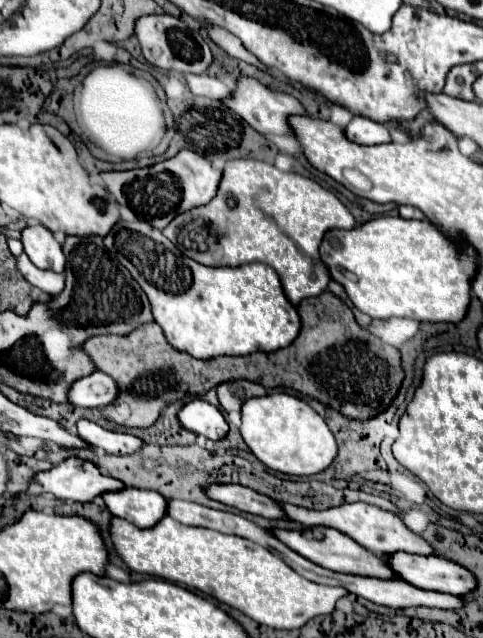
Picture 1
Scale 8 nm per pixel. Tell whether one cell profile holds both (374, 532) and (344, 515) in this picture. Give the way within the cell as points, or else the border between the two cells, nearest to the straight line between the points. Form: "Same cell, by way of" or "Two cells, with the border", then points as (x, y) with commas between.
Same cell, by way of (360, 524)

